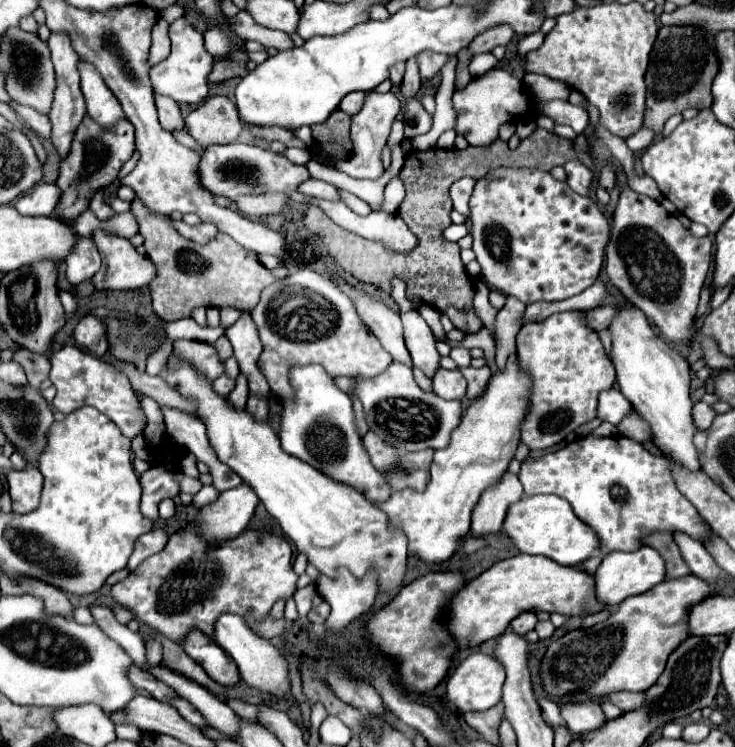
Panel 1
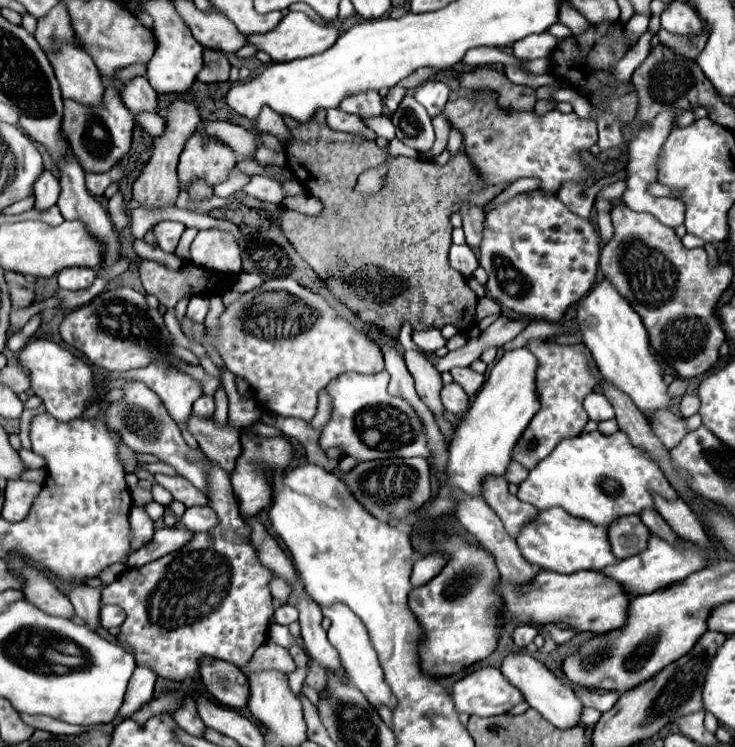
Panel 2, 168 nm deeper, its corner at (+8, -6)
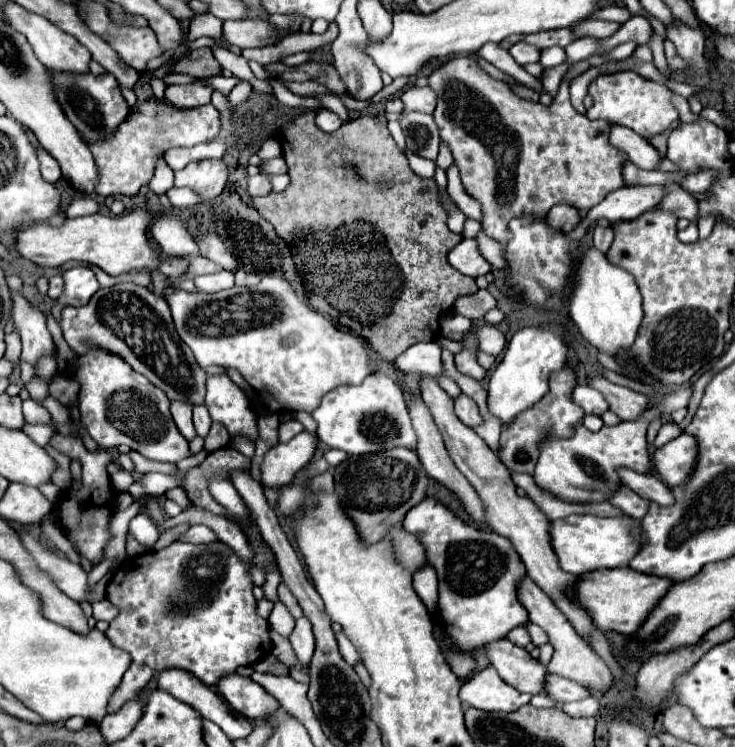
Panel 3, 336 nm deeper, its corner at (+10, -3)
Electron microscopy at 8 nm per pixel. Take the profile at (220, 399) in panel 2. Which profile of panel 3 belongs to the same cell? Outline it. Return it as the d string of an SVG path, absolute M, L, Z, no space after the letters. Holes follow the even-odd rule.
M212 422L212 428L206 436L206 444L204 444L204 450L206 452L214 452L218 448L226 448L230 442L230 434L226 432L226 428L222 428L222 424L216 424Z

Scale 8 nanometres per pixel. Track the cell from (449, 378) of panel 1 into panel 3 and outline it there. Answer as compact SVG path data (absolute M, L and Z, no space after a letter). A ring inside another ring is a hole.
M460 394L460 396L454 398L454 412L468 426L474 426L474 424L480 424L482 422L482 418L478 414L478 406L466 394Z

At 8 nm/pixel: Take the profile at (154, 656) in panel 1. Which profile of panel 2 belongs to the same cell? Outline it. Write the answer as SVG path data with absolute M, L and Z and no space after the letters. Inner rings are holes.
M138 665L136 667L136 671L134 671L130 683L128 683L128 691L126 691L124 705L118 711L118 715L122 719L128 719L128 715L134 715L144 703L148 703L152 699L154 681L156 681L154 671L150 671L144 665Z

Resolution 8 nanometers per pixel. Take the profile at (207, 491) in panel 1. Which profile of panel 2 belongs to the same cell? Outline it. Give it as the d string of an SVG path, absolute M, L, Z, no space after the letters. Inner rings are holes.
M208 505L206 507L188 507L180 521L184 523L186 529L196 533L196 531L208 531L208 529L216 527L218 515Z

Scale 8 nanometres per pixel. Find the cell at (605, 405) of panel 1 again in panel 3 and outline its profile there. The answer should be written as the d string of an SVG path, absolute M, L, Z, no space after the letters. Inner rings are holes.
M576 386L574 394L572 394L574 402L586 412L586 414L594 414L594 416L602 416L608 410L608 402L602 396L602 392L598 392L592 386Z

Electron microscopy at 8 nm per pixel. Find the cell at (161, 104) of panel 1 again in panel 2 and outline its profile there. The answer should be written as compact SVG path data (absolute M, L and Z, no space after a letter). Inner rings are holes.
M132 77L128 83L124 83L122 89L122 101L124 105L134 111L158 111L156 91L150 87L146 77Z

